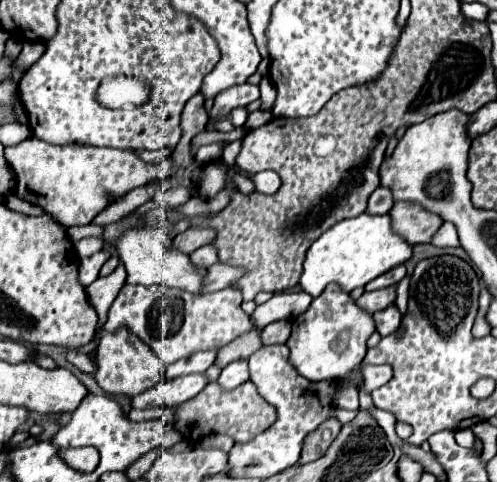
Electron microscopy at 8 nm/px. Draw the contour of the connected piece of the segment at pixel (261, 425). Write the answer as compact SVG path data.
M246 381L232 391L224 391L218 383L208 383L192 401L186 401L178 407L174 427L188 441L198 441L210 433L228 433L236 441L244 443L248 439L254 439L258 433L266 431L272 421L276 421L276 409L264 403L252 381Z

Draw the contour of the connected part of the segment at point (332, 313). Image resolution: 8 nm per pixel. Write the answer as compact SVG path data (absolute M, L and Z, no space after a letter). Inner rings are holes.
M330 283L322 295L312 299L308 311L292 321L292 335L288 339L290 363L308 381L342 379L360 365L366 355L366 341L374 331L372 315L360 309L350 293L342 291L338 283Z

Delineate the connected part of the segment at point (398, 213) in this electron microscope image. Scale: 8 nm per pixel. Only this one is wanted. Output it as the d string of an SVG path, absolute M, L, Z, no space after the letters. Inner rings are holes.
M406 201L394 203L390 217L392 217L392 229L400 237L404 237L410 245L430 243L434 233L444 223L440 215L424 209L418 203L406 203Z

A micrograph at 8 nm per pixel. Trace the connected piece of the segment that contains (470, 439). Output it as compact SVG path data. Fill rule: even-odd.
M472 429L458 430L454 437L456 437L456 443L458 443L458 445L464 445L464 447L474 447L474 443L476 443Z

